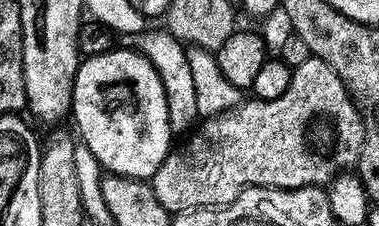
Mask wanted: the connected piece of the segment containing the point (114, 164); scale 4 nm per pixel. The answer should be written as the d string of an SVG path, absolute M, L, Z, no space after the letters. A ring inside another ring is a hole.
M113 50L104 56L84 59L76 74L73 120L79 123L79 132L89 151L101 167L113 176L134 180L154 181L157 170L173 151L173 135L170 128L169 107L161 76L150 61L136 50Z

